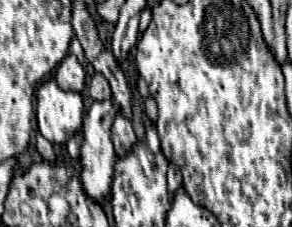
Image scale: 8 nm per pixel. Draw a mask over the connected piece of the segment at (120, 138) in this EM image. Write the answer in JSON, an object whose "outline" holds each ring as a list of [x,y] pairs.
{"outline":[[[117,110],[115,120],[113,120],[113,126],[111,126],[111,142],[115,146],[117,156],[125,156],[135,140],[137,138],[135,138],[135,132],[133,132],[131,122],[123,116],[121,110]]]}

